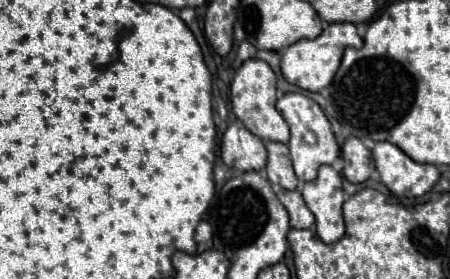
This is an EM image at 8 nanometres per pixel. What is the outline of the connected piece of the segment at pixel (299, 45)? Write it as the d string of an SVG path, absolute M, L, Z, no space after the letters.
M349 22L329 24L321 32L321 36L317 36L313 40L299 40L299 42L291 44L281 56L281 72L287 82L291 82L303 90L309 90L309 92L319 92L331 84L331 80L341 64L343 50L347 46L361 46L361 44L363 44L363 40L357 34L355 24L349 24Z

